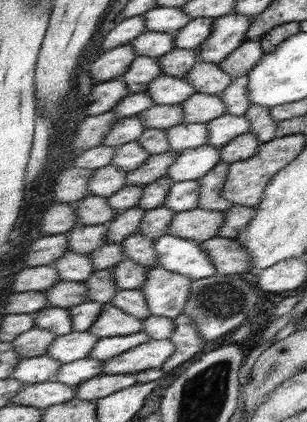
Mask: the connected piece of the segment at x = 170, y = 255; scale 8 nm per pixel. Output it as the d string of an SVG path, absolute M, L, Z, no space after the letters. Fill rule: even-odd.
M165 234L154 239L154 249L158 264L170 269L170 272L190 276L193 280L217 274L217 268L200 241Z

